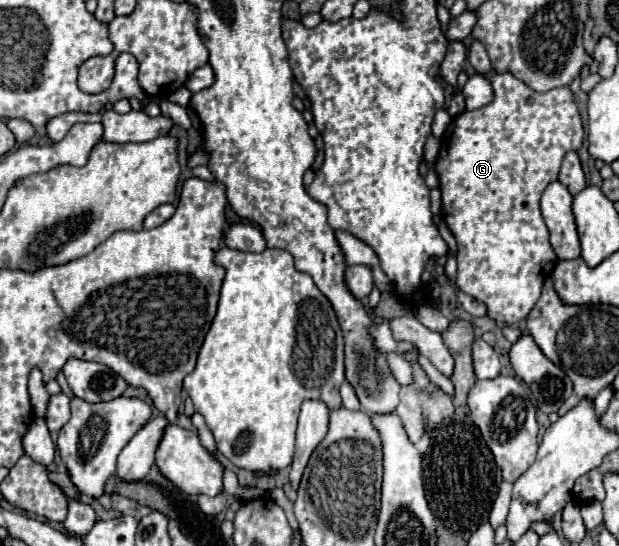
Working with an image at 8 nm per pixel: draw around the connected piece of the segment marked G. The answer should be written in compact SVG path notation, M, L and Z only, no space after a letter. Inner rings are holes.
M488 74L486 78L492 82L494 102L490 102L488 106L482 106L478 110L466 110L448 124L448 128L442 136L442 148L440 148L440 154L438 154L438 160L436 160L436 174L440 178L440 192L442 192L442 218L448 224L448 228L452 230L452 234L458 242L458 256L456 256L456 260L458 260L458 276L456 276L458 290L470 294L478 302L484 302L486 310L488 310L488 316L492 320L504 322L504 324L516 324L522 318L526 318L528 312L534 308L534 304L540 298L540 290L542 290L544 280L550 276L550 272L554 270L554 266L558 262L558 258L556 258L556 254L554 254L554 250L548 242L548 228L546 228L544 218L540 214L540 196L550 182L558 180L560 164L562 164L566 152L580 150L582 140L584 140L584 126L582 126L578 104L576 104L574 94L568 86L554 88L550 92L534 92L524 82L516 80L512 74Z

